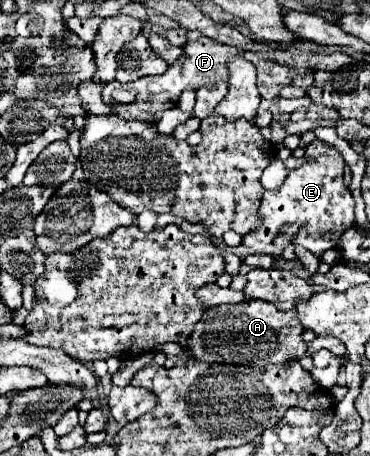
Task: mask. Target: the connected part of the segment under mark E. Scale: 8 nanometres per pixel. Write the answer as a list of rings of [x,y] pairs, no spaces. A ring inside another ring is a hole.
[[[316,138],[306,147],[306,156],[310,156],[312,160],[304,162],[296,170],[290,170],[280,190],[264,192],[258,210],[260,226],[242,238],[242,246],[250,248],[254,254],[264,252],[264,248],[274,240],[282,224],[298,222],[300,230],[292,242],[314,252],[316,256],[320,256],[324,250],[336,248],[342,232],[354,226],[354,198],[344,186],[346,164],[340,152]],[[326,150],[330,150],[330,154]]]

